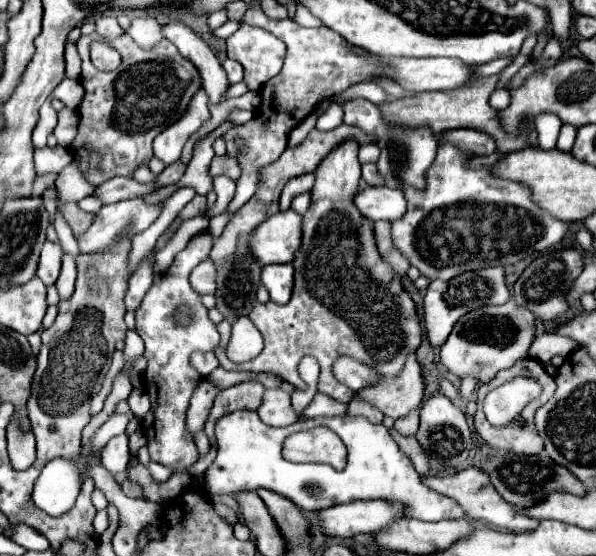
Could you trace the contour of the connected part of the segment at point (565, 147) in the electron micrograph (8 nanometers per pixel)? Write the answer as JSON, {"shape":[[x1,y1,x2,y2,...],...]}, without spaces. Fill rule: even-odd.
{"shape":[[562,125,556,147,558,147,560,151,570,151,572,145,574,145,574,139,576,139,576,127,572,127,572,125]]}

